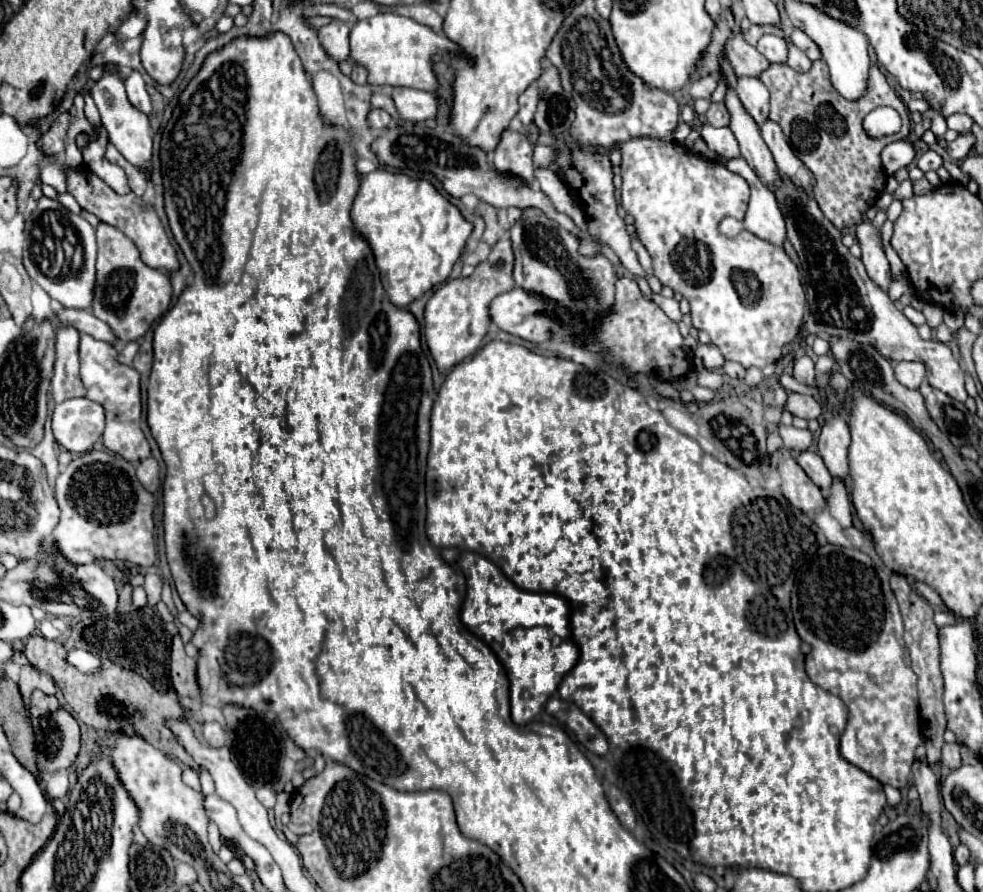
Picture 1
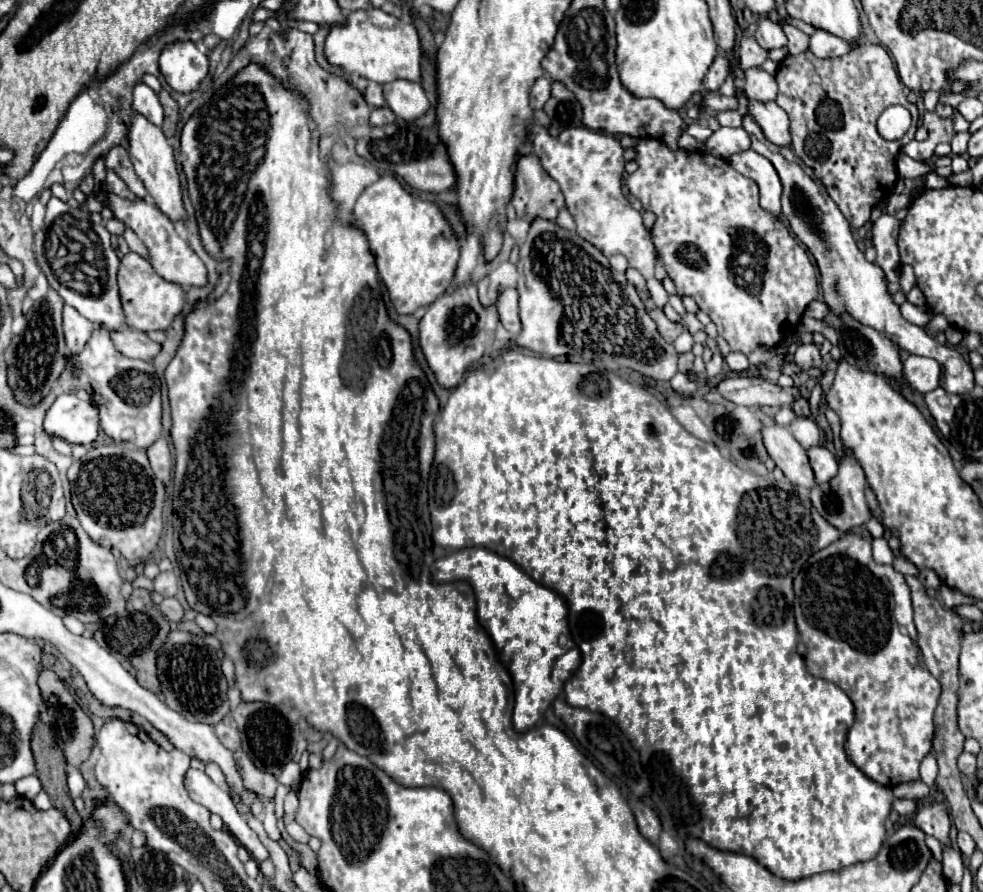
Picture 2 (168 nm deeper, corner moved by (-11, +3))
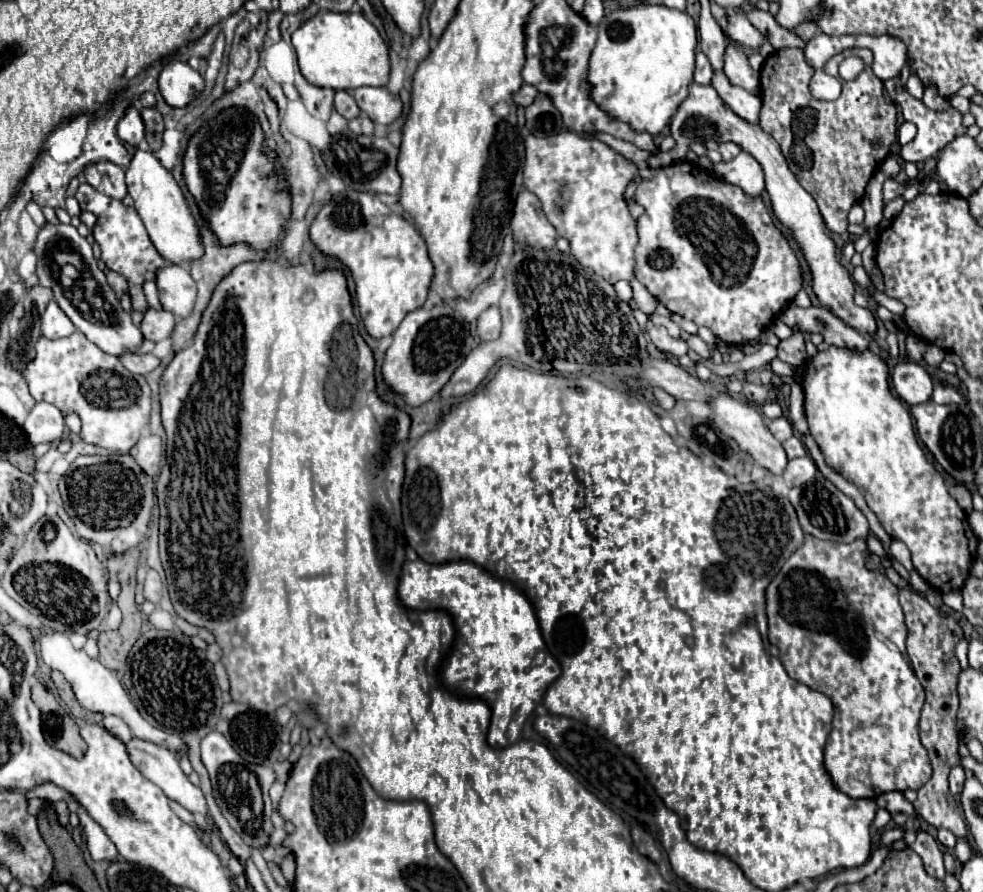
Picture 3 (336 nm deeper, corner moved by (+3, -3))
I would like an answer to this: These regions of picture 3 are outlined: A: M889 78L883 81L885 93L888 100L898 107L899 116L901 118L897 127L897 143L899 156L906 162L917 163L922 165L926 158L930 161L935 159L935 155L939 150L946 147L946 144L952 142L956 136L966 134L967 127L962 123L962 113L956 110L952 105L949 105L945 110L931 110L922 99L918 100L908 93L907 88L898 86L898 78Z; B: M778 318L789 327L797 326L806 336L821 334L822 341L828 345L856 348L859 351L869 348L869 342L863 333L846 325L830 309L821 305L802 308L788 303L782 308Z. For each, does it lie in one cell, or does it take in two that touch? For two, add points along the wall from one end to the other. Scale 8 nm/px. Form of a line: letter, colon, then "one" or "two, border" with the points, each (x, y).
A: two, border (901, 120), (911, 121), (915, 125), (916, 132), (910, 141), (898, 146)
B: one

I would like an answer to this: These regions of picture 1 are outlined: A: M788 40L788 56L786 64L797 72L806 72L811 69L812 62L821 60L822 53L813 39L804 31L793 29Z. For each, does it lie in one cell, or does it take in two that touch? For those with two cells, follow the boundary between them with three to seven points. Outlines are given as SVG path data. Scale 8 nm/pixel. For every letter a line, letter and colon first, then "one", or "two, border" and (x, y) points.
A: two, border (788, 42), (790, 41), (800, 48), (812, 61)

